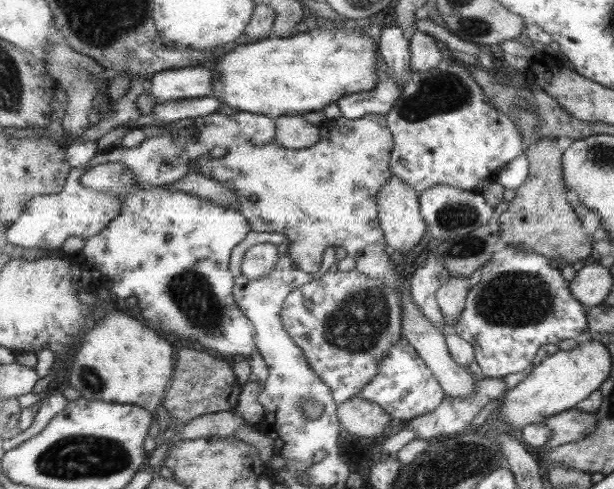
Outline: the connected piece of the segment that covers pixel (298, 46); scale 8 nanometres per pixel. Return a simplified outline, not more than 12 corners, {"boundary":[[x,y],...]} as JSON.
{"boundary":[[338,24],[213,65],[238,112],[307,115],[377,84],[378,40]]}

